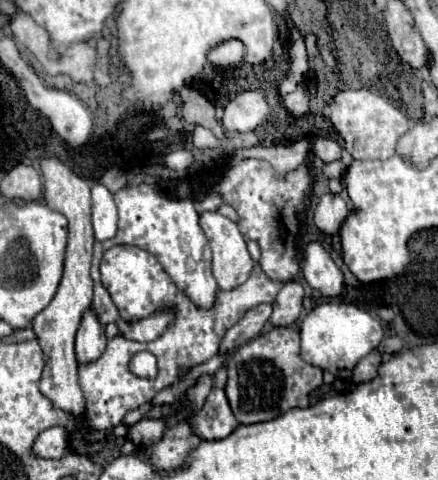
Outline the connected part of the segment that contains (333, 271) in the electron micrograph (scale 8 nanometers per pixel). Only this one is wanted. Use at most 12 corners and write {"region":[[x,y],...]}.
{"region":[[318,241],[304,247],[302,275],[312,289],[336,297],[342,271]]}

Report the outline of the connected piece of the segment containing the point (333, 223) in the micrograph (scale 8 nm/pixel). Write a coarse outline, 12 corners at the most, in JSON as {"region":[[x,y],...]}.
{"region":[[322,195],[314,223],[326,235],[338,233],[348,205],[340,195]]}

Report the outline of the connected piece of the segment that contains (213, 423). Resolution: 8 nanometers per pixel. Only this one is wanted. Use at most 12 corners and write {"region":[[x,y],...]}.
{"region":[[212,389],[190,415],[200,439],[224,439],[238,427],[224,391]]}

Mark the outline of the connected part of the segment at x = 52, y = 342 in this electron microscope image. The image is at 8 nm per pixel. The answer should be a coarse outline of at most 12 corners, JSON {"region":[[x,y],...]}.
{"region":[[40,161],[44,201],[68,219],[64,277],[32,325],[40,391],[84,413],[74,335],[92,303],[90,181]]}

